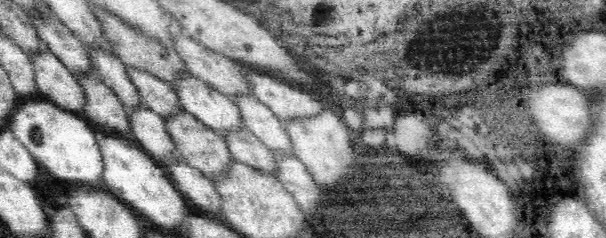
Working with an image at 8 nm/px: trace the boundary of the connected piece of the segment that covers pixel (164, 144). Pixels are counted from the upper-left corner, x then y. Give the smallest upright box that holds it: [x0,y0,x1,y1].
[128,106,181,165]

